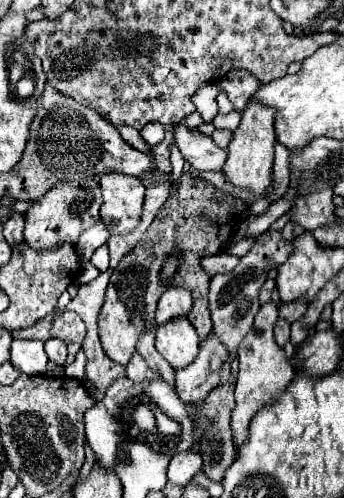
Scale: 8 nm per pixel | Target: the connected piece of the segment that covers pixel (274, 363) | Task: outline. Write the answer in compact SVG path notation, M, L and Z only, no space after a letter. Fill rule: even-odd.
M270 300L264 306L260 306L260 310L254 318L254 324L252 324L252 332L248 332L244 336L244 342L240 342L240 350L238 350L240 374L238 374L238 382L236 382L236 408L234 408L232 420L230 420L236 446L240 446L240 442L244 442L244 438L248 438L248 426L250 426L250 420L256 414L256 410L264 408L268 402L272 402L270 398L276 398L276 394L280 394L280 390L284 390L296 374L294 366L288 362L282 348L274 340L276 318L278 318L278 304L274 304Z

